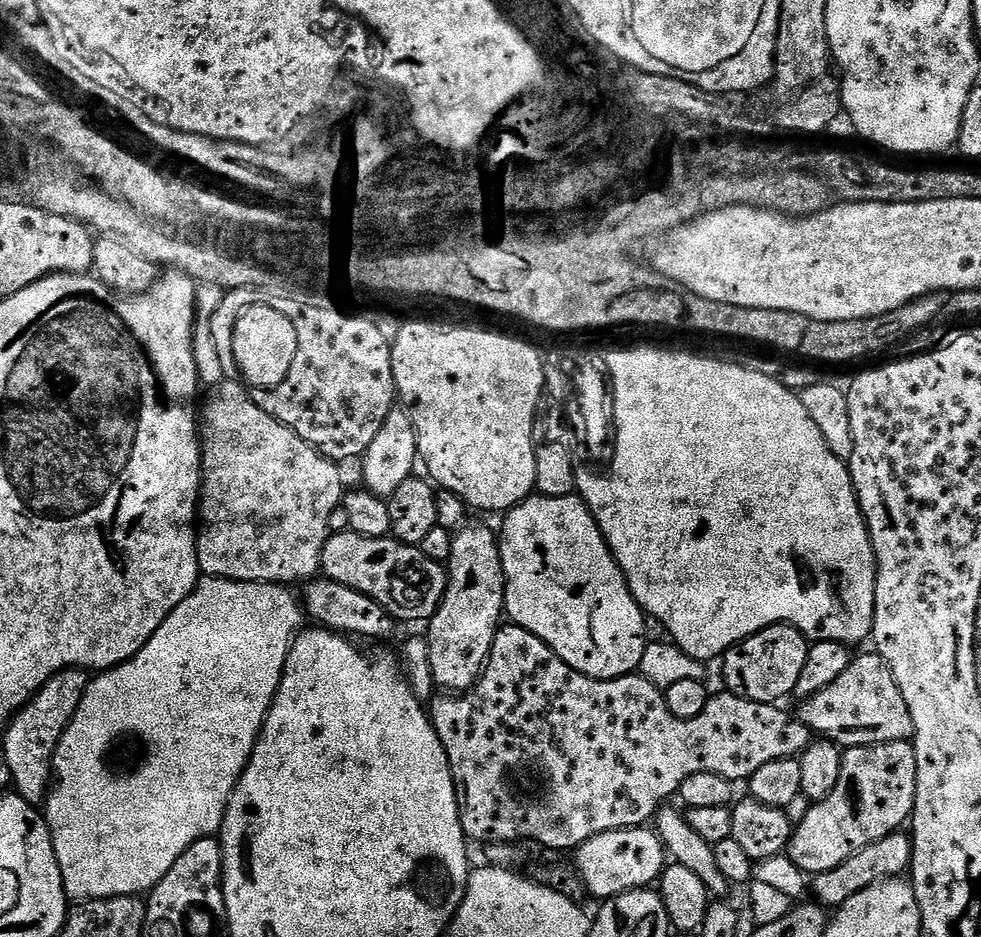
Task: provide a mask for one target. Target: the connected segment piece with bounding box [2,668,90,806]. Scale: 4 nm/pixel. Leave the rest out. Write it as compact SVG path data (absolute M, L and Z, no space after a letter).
M67 668L54 674L54 678L46 681L31 700L13 716L8 727L3 729L2 750L6 754L6 766L10 766L12 788L19 796L26 798L26 802L37 806L45 803L54 783L52 759L56 747L82 702L89 679L89 673L83 668Z

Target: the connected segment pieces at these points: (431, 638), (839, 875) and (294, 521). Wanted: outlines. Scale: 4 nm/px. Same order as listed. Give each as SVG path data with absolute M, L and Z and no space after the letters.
M465 523L453 535L452 553L446 561L448 585L438 610L426 624L433 685L452 694L463 694L480 681L496 632L506 616L500 541L493 529L491 532L484 524L472 523Z
M897 830L884 839L871 843L846 860L842 865L817 873L810 888L815 901L824 908L837 908L854 894L874 885L879 880L894 880L903 877L912 867L912 837L907 831Z
M225 379L224 383L215 389L216 397L209 402L208 405L203 405L202 419L198 424L198 431L200 434L200 443L202 451L200 454L200 467L202 469L202 483L200 485L200 499L198 501L198 535L196 538L196 553L198 554L198 562L200 563L200 570L204 576L216 576L219 580L241 580L242 582L250 582L251 584L283 584L285 586L296 586L301 582L307 582L320 572L320 559L322 558L322 550L324 549L325 542L328 541L330 535L330 514L335 508L341 507L342 501L346 495L346 487L344 488L344 480L340 477L341 465L337 461L329 460L323 452L319 452L316 448L311 448L306 441L298 438L298 434L294 430L290 430L282 422L275 420L270 414L266 414L266 410L262 410L251 400L248 396L248 388L243 383L235 380Z

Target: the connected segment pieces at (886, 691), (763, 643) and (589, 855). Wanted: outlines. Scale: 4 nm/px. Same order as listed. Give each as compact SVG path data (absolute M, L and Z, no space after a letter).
M875 654L857 655L846 670L842 670L842 675L826 686L826 690L818 690L818 694L807 697L801 704L804 705L798 709L800 721L813 733L839 744L844 750L899 740L911 741L916 734L910 706L906 706L890 666Z
M772 624L747 636L744 643L729 648L722 657L724 663L724 685L734 696L744 696L747 700L775 704L795 693L798 678L802 674L802 666L806 666L806 658L810 641L797 628L789 624Z
M651 827L623 828L606 834L598 834L590 838L586 843L575 849L574 867L579 872L584 883L587 895L597 896L597 901L611 900L614 896L620 896L623 892L632 892L636 888L646 888L655 885L660 879L660 873L666 867L666 853L664 844Z

